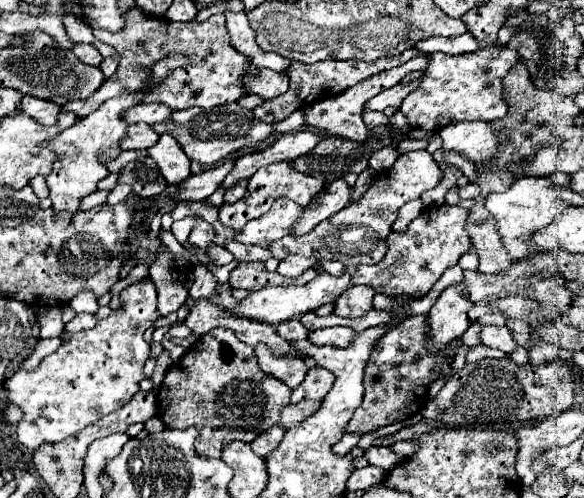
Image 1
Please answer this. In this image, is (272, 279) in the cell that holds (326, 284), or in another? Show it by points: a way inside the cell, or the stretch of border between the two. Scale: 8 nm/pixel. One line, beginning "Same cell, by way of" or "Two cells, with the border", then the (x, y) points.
Two cells, with the border (250, 292), (254, 292), (254, 290), (261, 290), (265, 287), (291, 285), (303, 286), (309, 283), (309, 281), (312, 281), (316, 274)

